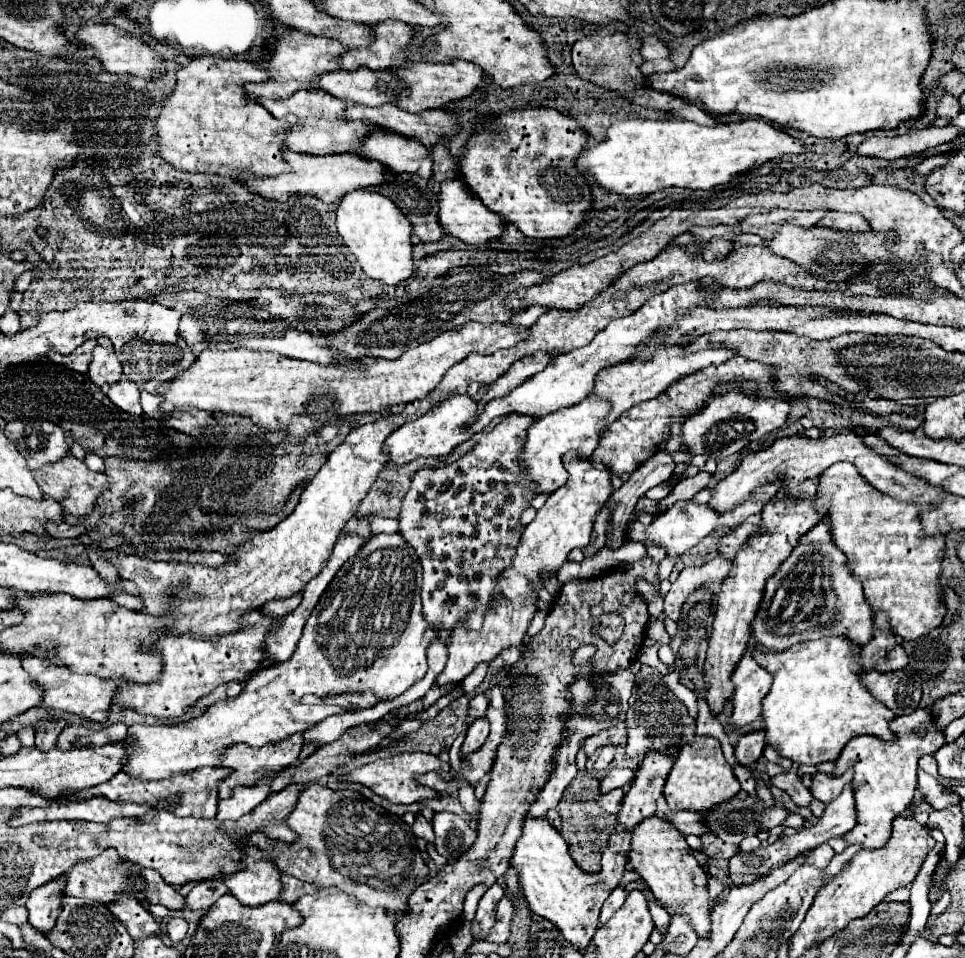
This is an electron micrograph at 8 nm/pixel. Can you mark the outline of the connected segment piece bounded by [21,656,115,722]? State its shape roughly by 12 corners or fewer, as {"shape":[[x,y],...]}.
{"shape":[[21,656],[43,708],[107,720],[115,684]]}

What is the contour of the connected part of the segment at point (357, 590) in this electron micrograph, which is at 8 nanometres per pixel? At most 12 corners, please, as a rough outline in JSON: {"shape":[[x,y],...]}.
{"shape":[[375,534],[287,662],[183,724],[127,730],[149,782],[261,748],[427,672],[421,564]]}

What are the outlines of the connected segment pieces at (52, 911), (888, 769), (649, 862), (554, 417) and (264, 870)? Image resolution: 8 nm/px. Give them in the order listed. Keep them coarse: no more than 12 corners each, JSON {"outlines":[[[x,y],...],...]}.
{"outlines":[[[61,878],[27,898],[29,924],[49,934],[61,904]],[[929,708],[893,718],[895,738],[853,738],[849,844],[885,846],[913,802],[917,760],[945,744]],[[651,816],[629,864],[661,906],[711,932],[707,874],[685,836]],[[595,394],[527,428],[537,492],[567,482],[563,456],[589,458],[611,404]],[[261,852],[223,876],[243,906],[279,898],[281,872]]]}

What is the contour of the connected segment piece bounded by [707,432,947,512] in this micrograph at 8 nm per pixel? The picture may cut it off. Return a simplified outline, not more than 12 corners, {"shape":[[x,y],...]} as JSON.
{"shape":[[859,434],[775,440],[713,488],[717,512],[753,500],[813,494],[819,474],[853,464],[875,490],[939,508],[941,486],[905,472]]}

